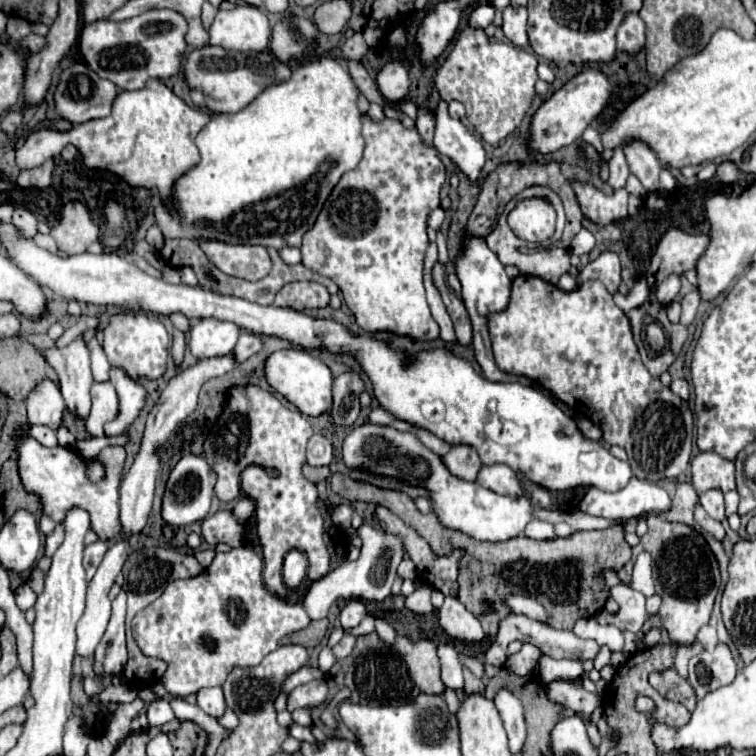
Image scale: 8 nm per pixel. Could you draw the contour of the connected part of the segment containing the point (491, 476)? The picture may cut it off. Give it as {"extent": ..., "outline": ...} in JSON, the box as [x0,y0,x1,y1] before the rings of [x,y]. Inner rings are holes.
{"extent":[477,464,523,494],"outline":[[[507,464],[481,466],[481,470],[477,474],[477,484],[493,490],[497,494],[521,494],[523,492],[517,474]]]}

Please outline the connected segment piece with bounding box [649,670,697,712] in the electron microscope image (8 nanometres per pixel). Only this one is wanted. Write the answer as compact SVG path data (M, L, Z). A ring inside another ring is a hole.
M665 670L665 672L659 672L659 674L651 674L649 676L649 682L651 686L667 700L673 700L673 702L681 702L687 710L695 710L697 706L697 696L695 696L695 690L693 686L683 678L679 676L675 670Z

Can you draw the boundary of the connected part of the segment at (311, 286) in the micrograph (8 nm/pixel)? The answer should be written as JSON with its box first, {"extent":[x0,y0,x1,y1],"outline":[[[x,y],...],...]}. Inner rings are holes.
{"extent":[275,282,329,308],"outline":[[[291,282],[283,286],[275,298],[275,306],[279,308],[325,308],[329,304],[329,292],[319,282]]]}

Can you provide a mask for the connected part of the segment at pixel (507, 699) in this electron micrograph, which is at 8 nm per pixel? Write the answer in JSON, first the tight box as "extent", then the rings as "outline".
{"extent":[494,688,525,754],"outline":[[[501,688],[494,698],[495,706],[503,718],[507,736],[509,740],[509,748],[513,754],[521,752],[521,746],[525,742],[525,720],[523,720],[523,704],[521,700],[507,688]]]}

